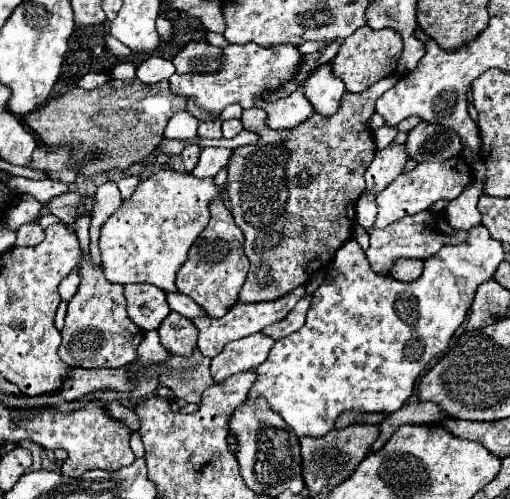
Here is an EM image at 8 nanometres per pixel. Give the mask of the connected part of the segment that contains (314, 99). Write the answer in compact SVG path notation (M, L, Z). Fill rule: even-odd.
M330 62L316 66L300 84L300 88L308 102L314 106L314 110L322 116L335 114L346 92L344 82L338 76L334 76Z

